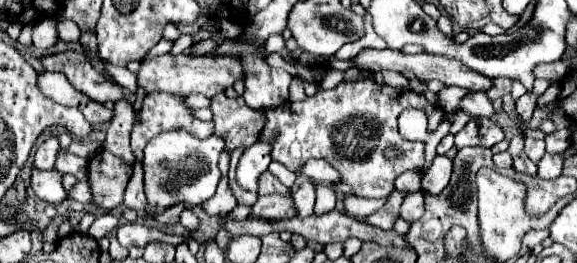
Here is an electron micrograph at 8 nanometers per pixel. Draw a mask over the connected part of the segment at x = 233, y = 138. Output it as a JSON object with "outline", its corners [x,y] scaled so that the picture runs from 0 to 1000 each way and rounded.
{"outline":[[[380,354],[366,376],[366,422],[373,460],[373,506],[393,529],[393,574],[400,582],[411,559],[438,551],[459,483],[456,422],[438,422],[428,407],[421,369],[397,376],[390,354]]]}

